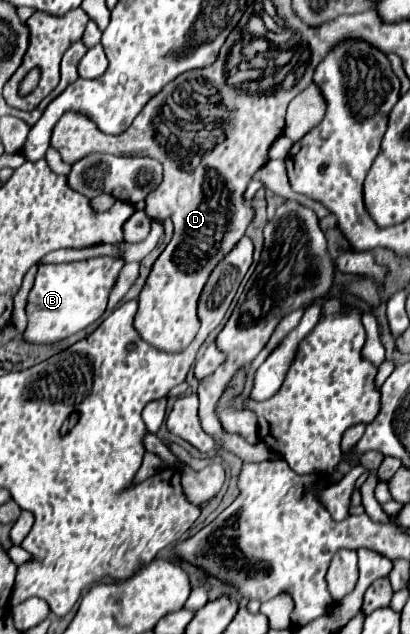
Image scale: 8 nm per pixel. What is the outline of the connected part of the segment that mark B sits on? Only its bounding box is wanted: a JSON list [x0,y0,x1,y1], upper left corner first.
[24,256,124,344]

